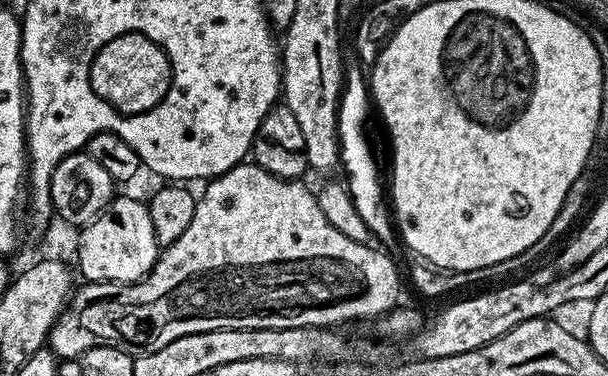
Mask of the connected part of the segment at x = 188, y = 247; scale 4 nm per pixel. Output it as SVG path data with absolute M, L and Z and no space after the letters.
M242 162L221 176L214 176L204 188L191 226L158 255L144 280L133 284L85 282L72 293L49 332L47 344L54 356L76 360L87 350L111 346L136 358L163 350L175 338L224 328L328 329L344 320L384 316L398 303L401 280L389 257L392 255L343 238L323 218L314 189L309 189L305 182L275 178L257 164Z

